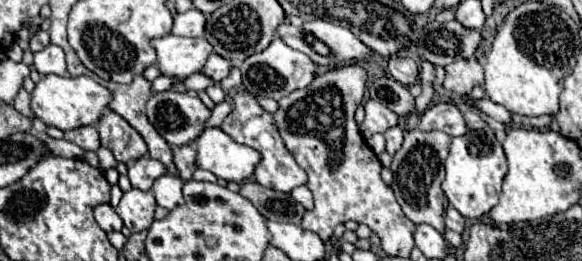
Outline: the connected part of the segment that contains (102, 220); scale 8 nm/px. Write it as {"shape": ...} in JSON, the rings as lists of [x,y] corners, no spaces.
{"shape":[[[100,203],[96,209],[94,209],[94,219],[96,223],[108,233],[108,231],[122,231],[124,223],[122,223],[122,217],[116,213],[116,209],[110,205],[110,203]]]}

